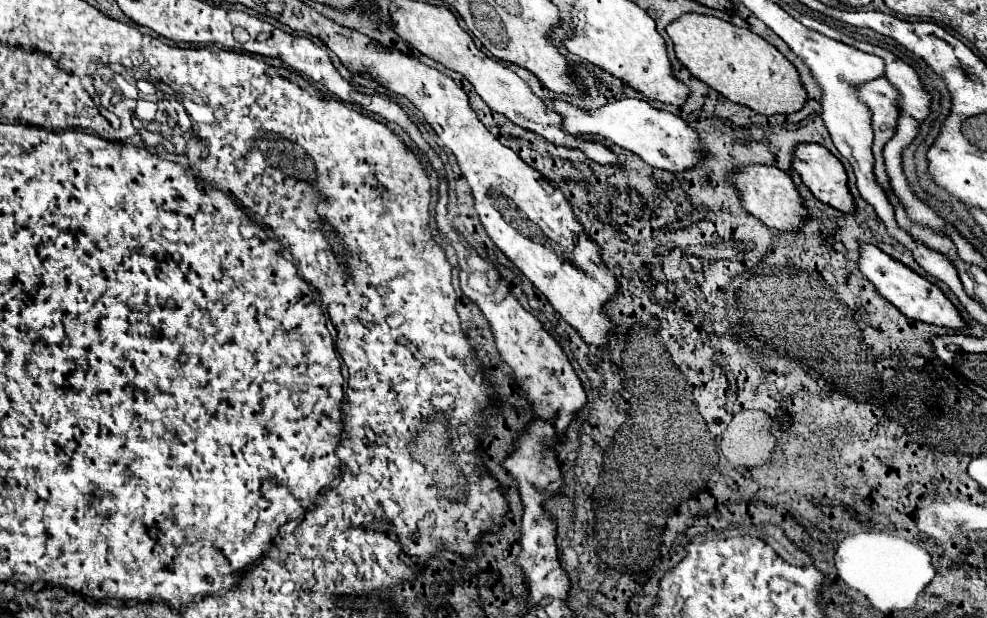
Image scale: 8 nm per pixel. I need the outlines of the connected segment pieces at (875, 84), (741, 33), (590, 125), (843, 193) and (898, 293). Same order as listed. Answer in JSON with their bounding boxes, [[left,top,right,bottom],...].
[[860,78,900,200],[666,14,806,114],[548,98,704,172],[792,144,856,214],[860,244,966,330]]

